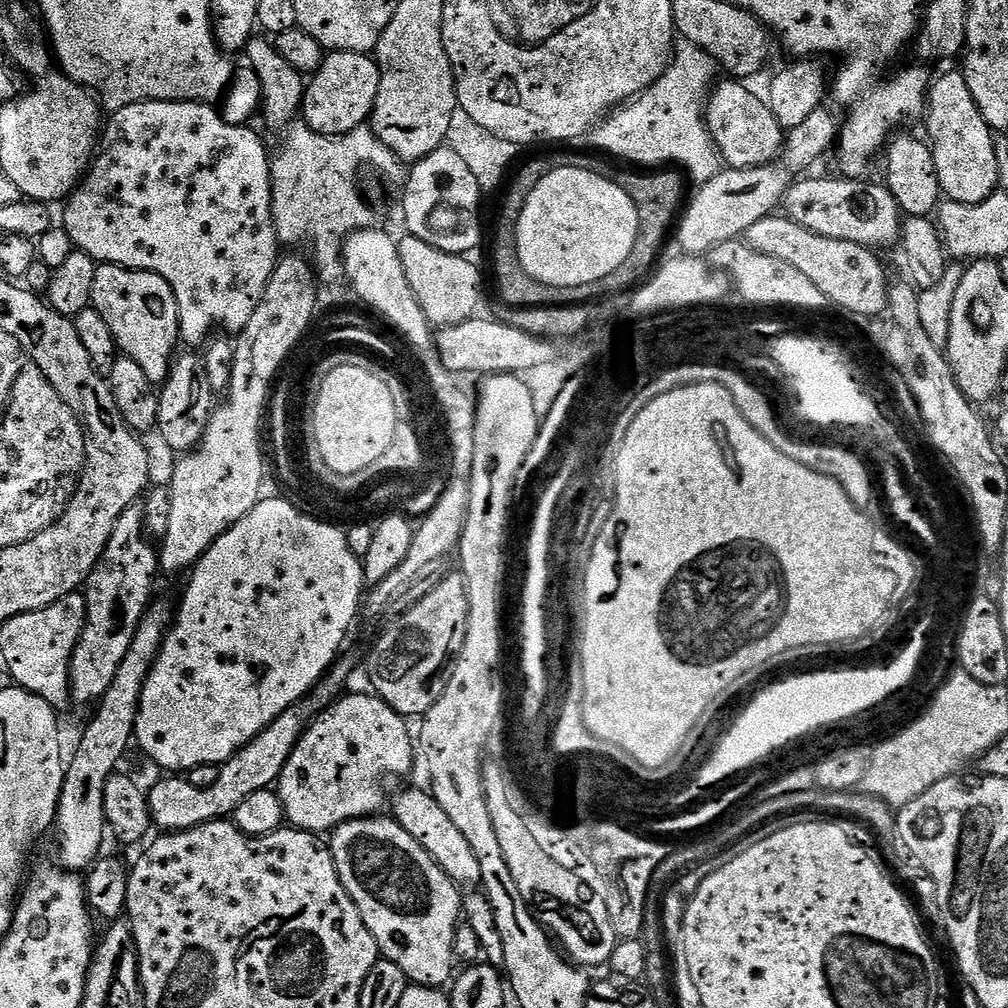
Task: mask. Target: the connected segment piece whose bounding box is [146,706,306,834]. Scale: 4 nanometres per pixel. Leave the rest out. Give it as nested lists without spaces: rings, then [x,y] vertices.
[[[299,707],[287,708],[277,720],[270,722],[249,744],[242,746],[225,764],[219,765],[217,781],[209,788],[192,786],[187,778],[160,780],[147,789],[149,812],[153,825],[165,833],[184,832],[211,820],[231,817],[245,798],[263,788],[272,788],[279,781],[290,758],[293,746],[299,742],[306,727],[306,719]]]

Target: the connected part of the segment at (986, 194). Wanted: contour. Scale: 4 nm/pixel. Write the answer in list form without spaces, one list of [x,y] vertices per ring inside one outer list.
[[[963,71],[948,72],[931,81],[926,105],[927,120],[927,139],[930,141],[941,193],[953,204],[981,204],[993,196],[1001,187],[997,137],[982,118],[970,94],[970,86],[966,86]]]

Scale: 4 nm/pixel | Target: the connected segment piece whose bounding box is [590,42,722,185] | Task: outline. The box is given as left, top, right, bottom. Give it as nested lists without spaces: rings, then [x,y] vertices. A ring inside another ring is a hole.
[[[687,42],[677,43],[674,59],[664,75],[592,129],[593,146],[636,164],[664,164],[667,160],[677,160],[688,167],[687,175],[692,175],[697,185],[706,183],[716,176],[722,164],[704,122],[706,97],[717,79],[716,72],[718,65],[706,50]]]

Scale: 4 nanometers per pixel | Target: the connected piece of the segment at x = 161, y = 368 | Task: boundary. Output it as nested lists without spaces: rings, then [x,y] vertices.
[[[100,264],[94,274],[91,307],[96,308],[98,314],[102,314],[102,318],[106,321],[106,326],[110,326],[116,339],[117,349],[123,355],[134,358],[134,362],[138,362],[138,366],[142,366],[146,378],[150,378],[153,384],[163,385],[178,352],[176,344],[181,343],[178,302],[174,298],[174,290],[170,290],[166,278],[153,272],[137,272],[130,268],[119,268],[117,264]]]

